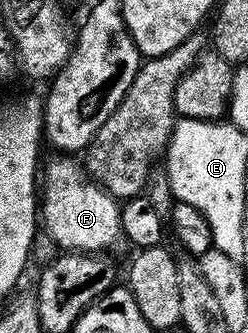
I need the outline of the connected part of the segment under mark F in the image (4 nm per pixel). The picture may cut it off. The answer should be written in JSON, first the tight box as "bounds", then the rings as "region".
{"bounds":[39,156,123,254],"region":[[[53,156],[43,166],[43,193],[39,198],[39,218],[43,230],[61,252],[101,254],[123,242],[121,206],[85,172],[84,165],[73,156]]]}

